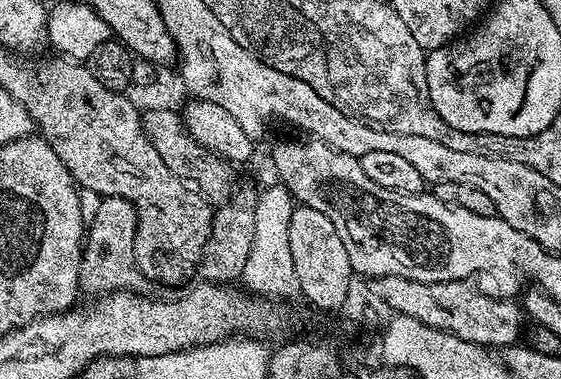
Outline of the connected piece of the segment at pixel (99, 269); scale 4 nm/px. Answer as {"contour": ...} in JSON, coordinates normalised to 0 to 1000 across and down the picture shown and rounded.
{"contour":[[[193,515],[182,525],[178,554],[157,594],[150,620],[146,697],[139,755],[148,781],[180,784],[226,765],[225,723],[241,712],[239,612],[246,607],[246,559],[226,525]]]}

